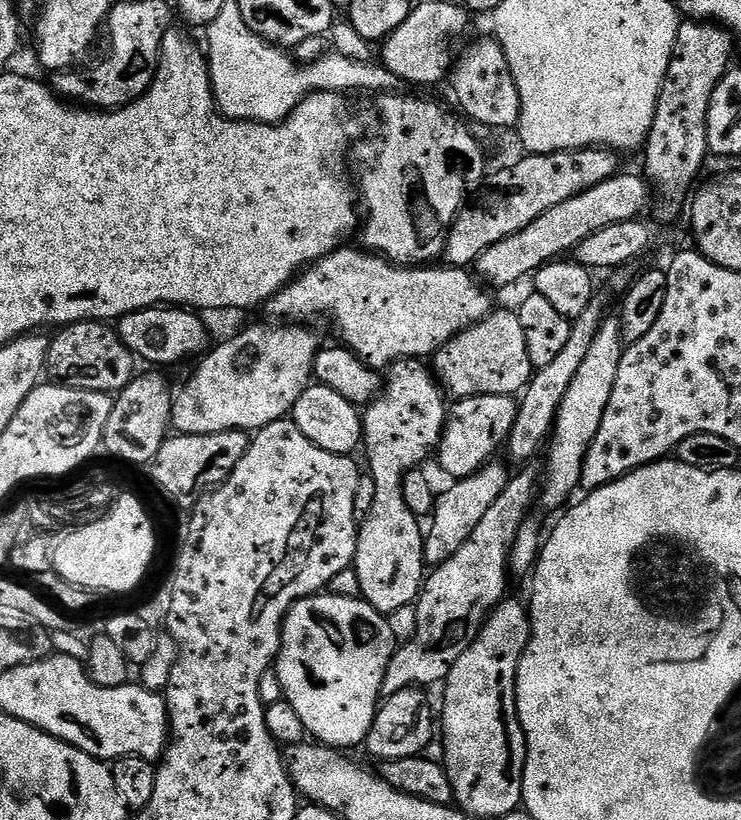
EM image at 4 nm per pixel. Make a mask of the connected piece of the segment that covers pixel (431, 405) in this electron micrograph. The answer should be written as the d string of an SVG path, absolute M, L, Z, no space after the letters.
M413 358L391 365L387 369L386 383L380 395L367 405L362 416L362 444L365 449L368 447L372 451L368 456L368 468L372 471L369 473L371 480L376 484L376 493L371 510L363 517L358 528L354 567L358 574L360 596L367 604L374 606L374 610L385 614L391 614L403 608L412 608L426 579L425 533L422 531L421 521L410 510L410 506L406 506L404 477L409 470L417 467L416 452L435 453L439 449L444 422L448 419L448 408L446 403L444 404L445 393L435 375L429 369L427 372L420 364L423 363Z

